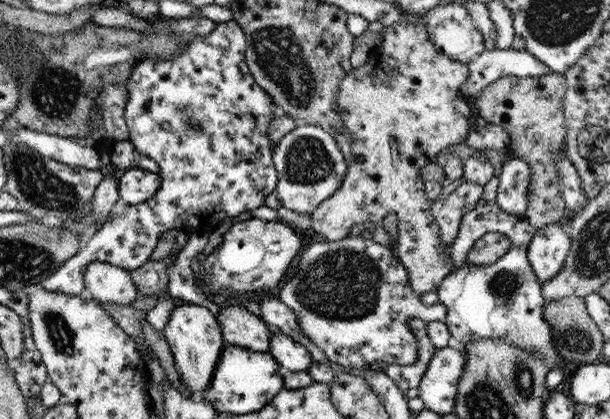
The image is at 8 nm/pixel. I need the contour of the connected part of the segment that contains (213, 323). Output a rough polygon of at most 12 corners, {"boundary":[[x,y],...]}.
{"boundary":[[178,301],[162,332],[191,394],[224,346],[215,315]]}

